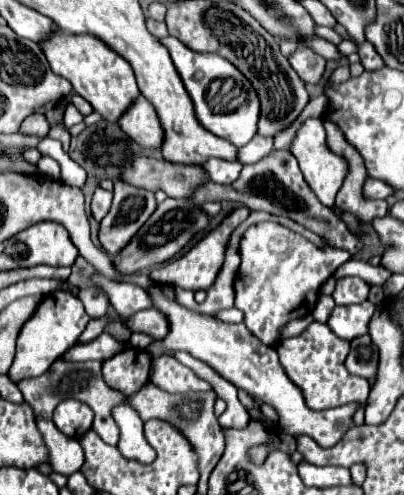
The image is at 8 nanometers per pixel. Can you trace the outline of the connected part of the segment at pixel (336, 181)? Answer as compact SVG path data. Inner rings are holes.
M307 118L303 120L301 128L297 130L291 146L289 146L289 152L297 158L299 162L299 168L305 176L305 182L311 186L311 190L317 194L317 198L333 208L335 204L335 196L343 184L343 176L347 172L347 162L343 158L337 158L325 144L325 128L323 128L323 120L321 118Z

